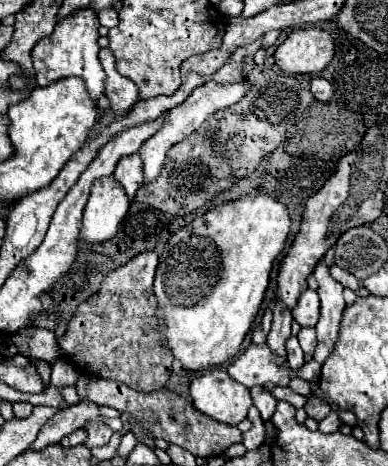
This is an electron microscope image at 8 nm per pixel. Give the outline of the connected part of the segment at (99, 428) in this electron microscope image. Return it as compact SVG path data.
M96 421L96 423L92 423L90 429L86 429L86 431L88 431L88 437L86 437L86 441L84 441L86 447L106 445L114 433L104 421Z

